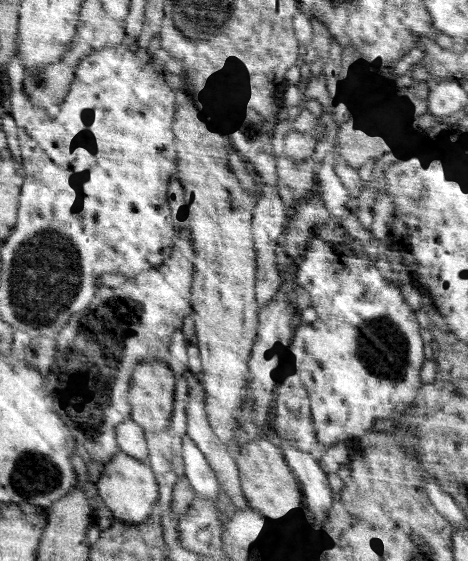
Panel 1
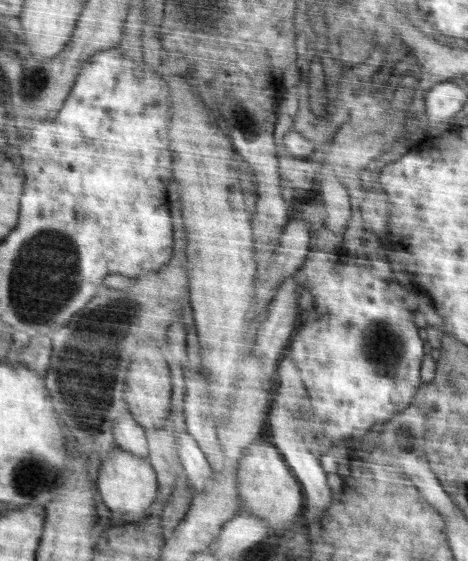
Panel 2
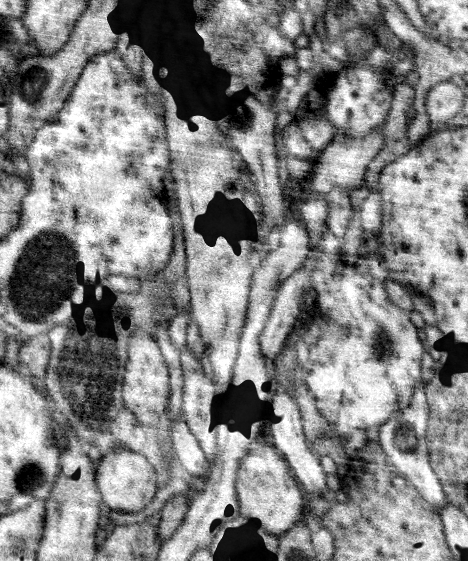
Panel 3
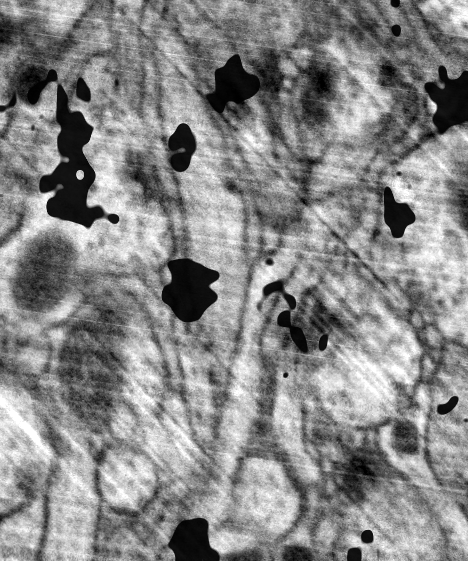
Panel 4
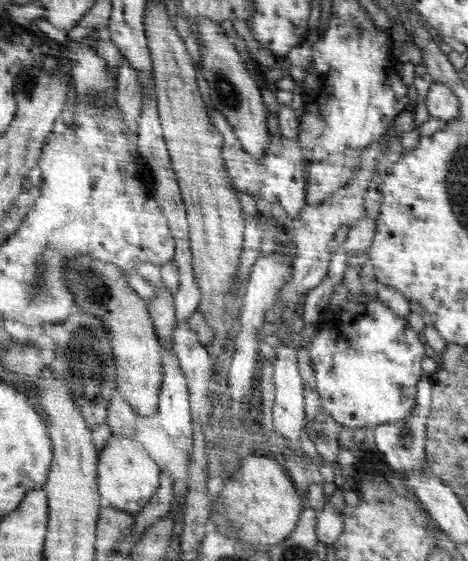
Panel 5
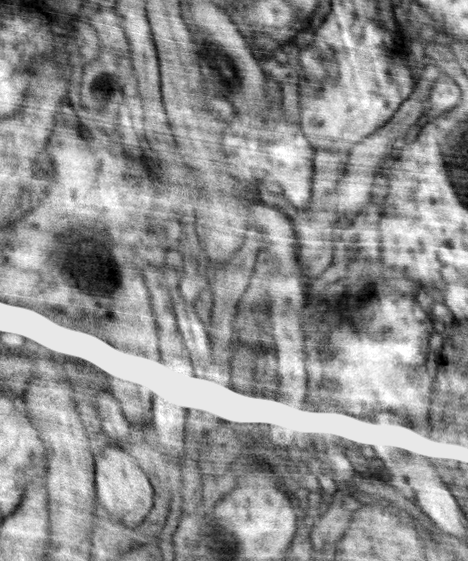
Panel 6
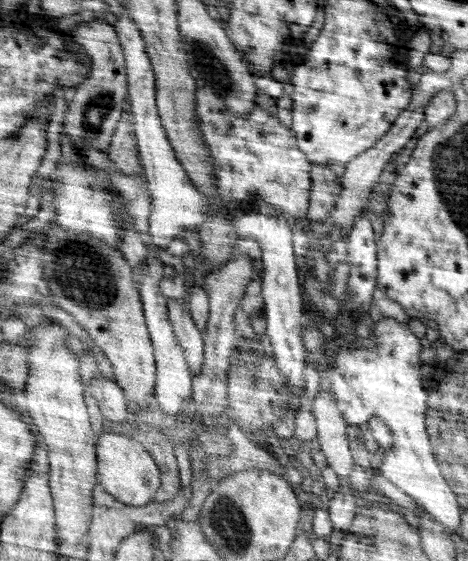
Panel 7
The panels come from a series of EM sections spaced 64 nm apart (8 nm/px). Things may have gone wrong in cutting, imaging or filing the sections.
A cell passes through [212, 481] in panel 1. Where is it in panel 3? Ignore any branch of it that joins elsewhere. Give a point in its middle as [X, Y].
[190, 455]

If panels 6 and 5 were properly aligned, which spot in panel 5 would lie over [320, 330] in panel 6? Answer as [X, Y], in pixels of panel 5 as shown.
[316, 341]

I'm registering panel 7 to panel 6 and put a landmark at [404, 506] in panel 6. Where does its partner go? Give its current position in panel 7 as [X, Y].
[405, 503]

